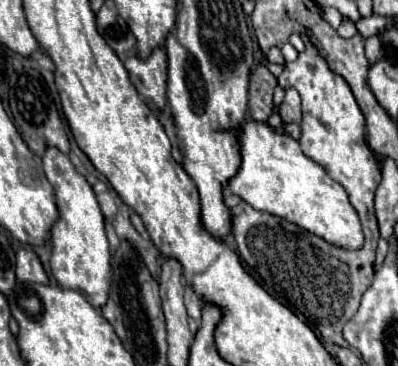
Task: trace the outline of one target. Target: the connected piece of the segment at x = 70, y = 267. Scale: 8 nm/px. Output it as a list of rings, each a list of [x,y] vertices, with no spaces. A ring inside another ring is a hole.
[[[46,147],[42,167],[48,183],[54,187],[58,207],[58,221],[52,225],[52,273],[62,289],[86,293],[86,299],[94,307],[102,307],[110,291],[110,251],[104,231],[104,215],[96,201],[96,193],[84,175],[76,171],[70,157],[56,147]]]

